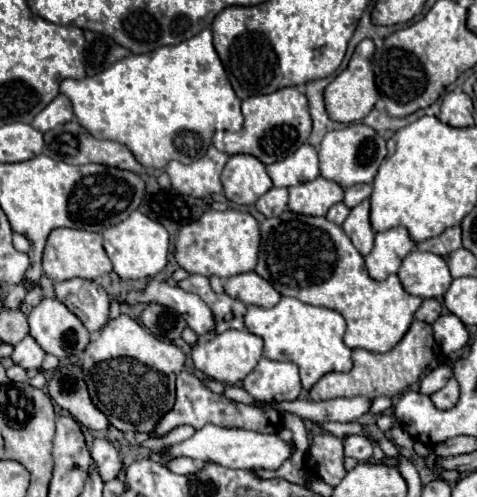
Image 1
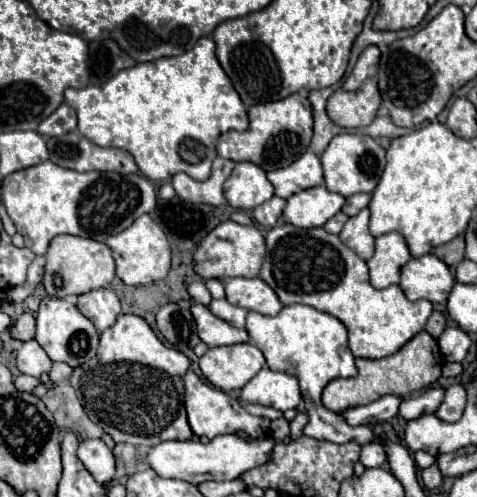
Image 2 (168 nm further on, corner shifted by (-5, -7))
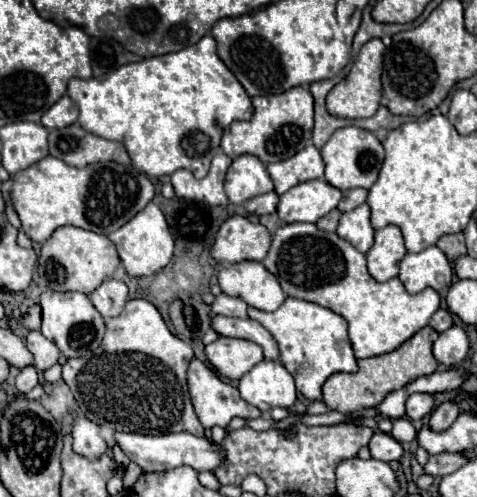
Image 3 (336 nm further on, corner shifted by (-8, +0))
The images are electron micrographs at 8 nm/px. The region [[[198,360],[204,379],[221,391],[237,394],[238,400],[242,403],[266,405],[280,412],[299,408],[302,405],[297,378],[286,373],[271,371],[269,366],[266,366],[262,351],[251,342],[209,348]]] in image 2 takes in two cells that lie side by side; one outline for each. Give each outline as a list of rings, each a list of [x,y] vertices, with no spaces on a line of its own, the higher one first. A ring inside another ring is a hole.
[[[251,342],[209,348],[198,360],[204,379],[228,394],[239,393],[266,366],[262,351]]]
[[[269,366],[262,367],[236,396],[242,403],[266,405],[280,412],[302,405],[297,378],[286,373],[271,371]]]

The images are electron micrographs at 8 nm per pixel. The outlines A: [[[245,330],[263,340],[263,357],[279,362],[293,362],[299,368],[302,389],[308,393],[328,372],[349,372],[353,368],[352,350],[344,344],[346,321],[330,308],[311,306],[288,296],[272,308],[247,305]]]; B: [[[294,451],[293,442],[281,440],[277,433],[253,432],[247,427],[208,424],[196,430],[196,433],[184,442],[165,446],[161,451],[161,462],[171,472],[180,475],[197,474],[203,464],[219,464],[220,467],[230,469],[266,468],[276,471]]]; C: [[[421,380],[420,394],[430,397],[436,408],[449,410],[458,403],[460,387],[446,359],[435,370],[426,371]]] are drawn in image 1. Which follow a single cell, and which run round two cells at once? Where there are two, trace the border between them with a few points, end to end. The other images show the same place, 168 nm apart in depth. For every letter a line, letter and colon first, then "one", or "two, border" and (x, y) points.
A: one
B: two, border (164, 463), (173, 461), (176, 458), (190, 458), (203, 463)
C: two, border (453, 377), (439, 390), (434, 391), (428, 396)

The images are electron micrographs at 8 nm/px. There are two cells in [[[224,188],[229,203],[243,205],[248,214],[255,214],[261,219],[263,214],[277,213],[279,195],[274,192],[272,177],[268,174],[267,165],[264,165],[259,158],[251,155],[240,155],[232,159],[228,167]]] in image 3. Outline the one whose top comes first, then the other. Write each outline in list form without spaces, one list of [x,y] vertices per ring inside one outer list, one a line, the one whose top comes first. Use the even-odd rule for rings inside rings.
[[[240,155],[228,167],[224,188],[229,203],[244,205],[250,198],[273,192],[274,184],[259,158]]]
[[[273,191],[250,198],[243,206],[248,214],[255,214],[262,219],[264,218],[263,214],[274,216],[277,213],[278,202],[279,195]]]

